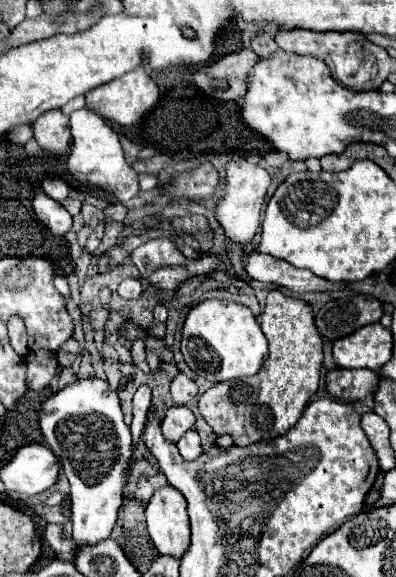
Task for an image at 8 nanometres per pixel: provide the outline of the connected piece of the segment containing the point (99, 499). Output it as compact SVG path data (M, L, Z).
M101 378L75 380L43 404L39 424L49 448L61 458L71 484L69 498L73 502L71 522L75 544L85 546L109 538L117 510L125 498L123 490L131 482L129 468L133 462L133 438L121 412L119 394Z

